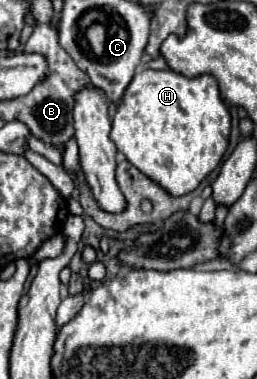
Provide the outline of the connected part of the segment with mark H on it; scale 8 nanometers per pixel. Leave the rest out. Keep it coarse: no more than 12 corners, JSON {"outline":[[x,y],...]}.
{"outline":[[142,70],[112,120],[126,160],[170,196],[222,162],[214,76]]}

